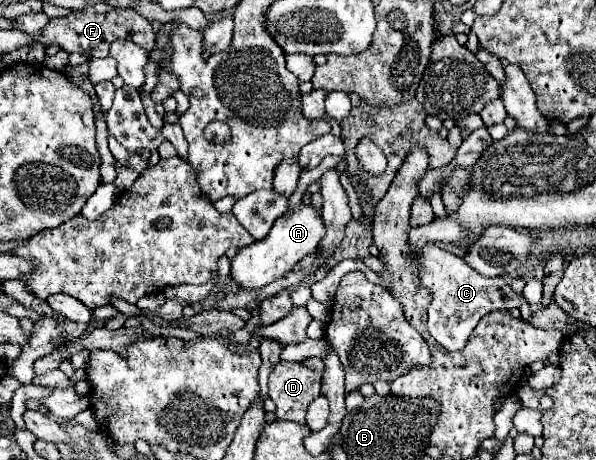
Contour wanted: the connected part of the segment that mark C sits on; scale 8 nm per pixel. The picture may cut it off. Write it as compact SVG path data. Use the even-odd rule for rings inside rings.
M432 242L422 248L412 246L412 252L420 272L420 284L432 294L432 304L428 306L428 332L446 350L462 350L482 316L494 310L510 310L520 306L520 296L512 292L504 278L484 278L470 264L466 264L464 258L446 252Z

